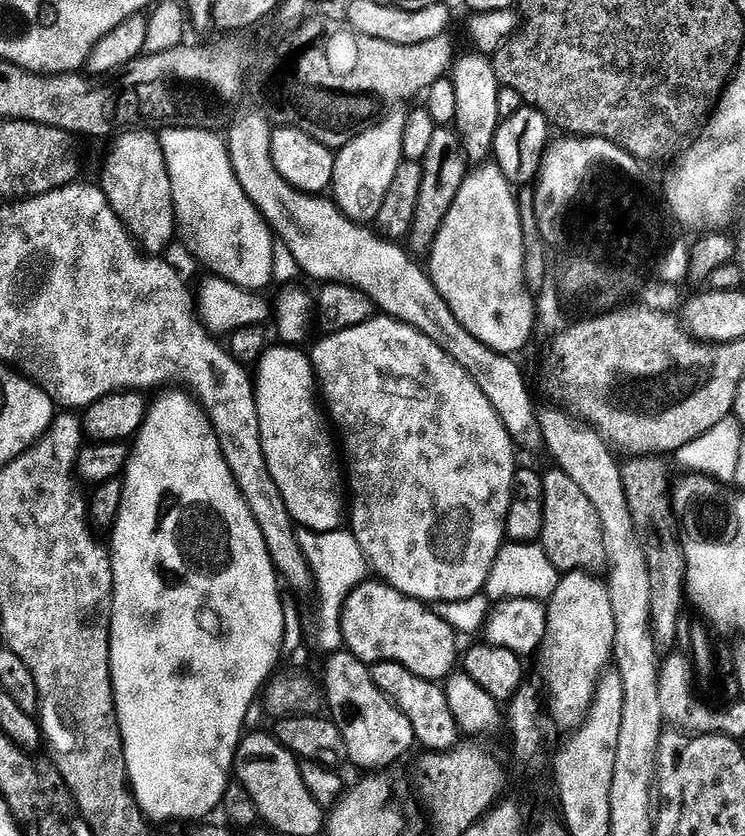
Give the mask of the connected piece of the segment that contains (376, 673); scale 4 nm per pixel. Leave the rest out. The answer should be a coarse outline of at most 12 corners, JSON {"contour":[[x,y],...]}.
{"contour":[[392,660],[373,664],[378,690],[410,718],[421,749],[458,736],[439,683]]}

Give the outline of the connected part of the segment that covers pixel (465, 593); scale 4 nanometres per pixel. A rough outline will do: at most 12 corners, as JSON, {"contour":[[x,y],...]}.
{"contour":[[388,315],[310,348],[350,531],[452,606],[506,543],[513,438]]}

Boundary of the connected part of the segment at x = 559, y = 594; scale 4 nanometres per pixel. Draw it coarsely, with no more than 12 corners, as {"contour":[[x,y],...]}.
{"contour":[[565,572],[546,601],[546,700],[588,696],[613,659],[607,583]]}

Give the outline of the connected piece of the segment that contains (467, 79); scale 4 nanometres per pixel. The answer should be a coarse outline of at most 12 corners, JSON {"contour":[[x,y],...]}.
{"contour":[[487,55],[455,61],[455,129],[469,161],[493,155],[502,85]]}

